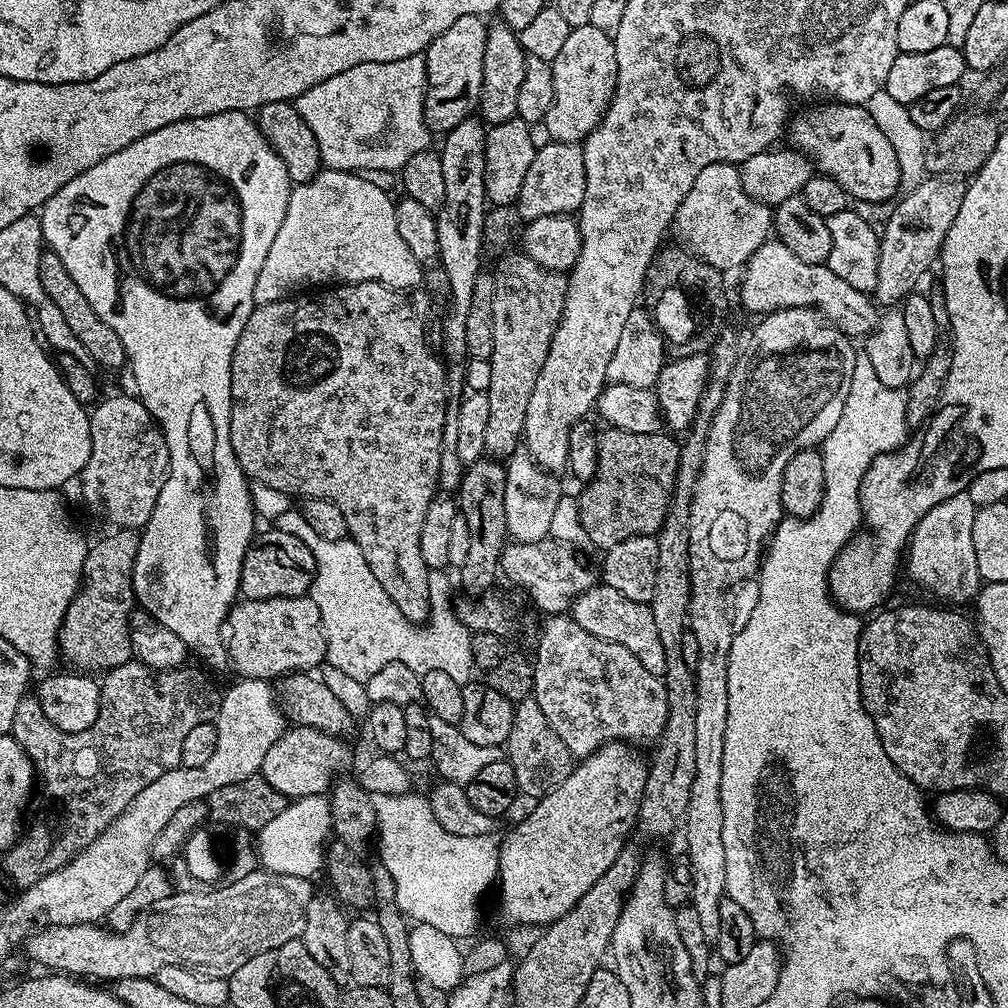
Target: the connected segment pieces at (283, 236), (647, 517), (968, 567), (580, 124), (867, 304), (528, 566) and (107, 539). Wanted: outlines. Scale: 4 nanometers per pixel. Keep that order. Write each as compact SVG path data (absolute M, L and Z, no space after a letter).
M321 170L317 172L315 178L305 184L295 185L290 194L290 202L286 206L286 218L282 218L282 226L278 229L278 234L270 246L270 251L266 254L266 262L262 262L262 270L258 270L258 282L254 282L254 305L269 304L278 302L301 290L308 290L311 284L320 284L316 286L332 286L341 284L361 284L362 282L378 282L391 288L401 290L411 289L424 276L425 269L410 254L406 242L402 242L402 234L398 234L398 218L396 217L396 205L393 197L387 191L378 189L373 183L368 182L364 174L355 172L337 172L335 170Z
M608 426L597 435L596 441L596 477L583 485L584 493L578 496L582 529L589 536L591 547L607 550L618 542L626 542L626 538L656 536L664 524L668 507L672 505L672 492L676 489L680 462L677 437L664 430L634 434L630 430Z
M968 492L954 494L946 502L938 502L918 522L906 549L908 572L928 592L937 596L937 601L952 606L964 606L980 595L982 581L978 574L978 558L974 554L974 514L977 506L970 502Z
M593 24L578 26L572 30L570 38L566 38L558 58L554 58L550 63L554 74L554 106L550 106L544 124L549 127L553 140L561 140L567 144L583 142L603 122L612 97L616 95L618 62L615 39L609 33L598 30L598 26Z
M770 238L765 244L758 246L756 253L748 259L742 275L744 275L744 281L740 284L740 300L750 311L760 312L756 314L777 312L779 308L811 308L849 338L857 338L856 336L867 338L876 330L878 308L869 293L858 290L847 284L844 279L838 278L838 274L834 274L834 270L830 270L827 263L802 262L802 258L790 254L790 250L786 250L786 246L778 239Z
M551 538L533 544L509 542L504 545L500 572L517 580L544 614L564 614L569 611L572 601L594 583L591 570L580 556L583 555L576 548Z
M116 528L89 547L84 579L64 615L58 645L59 655L63 659L65 656L72 663L69 665L81 673L104 674L133 659L130 621L134 615L136 591L132 588L132 571L139 545L139 531Z

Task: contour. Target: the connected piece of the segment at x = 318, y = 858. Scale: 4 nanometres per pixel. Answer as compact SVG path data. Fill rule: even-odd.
M327 795L295 797L266 826L258 829L258 860L279 876L312 878L326 864L326 841L332 832L332 805Z

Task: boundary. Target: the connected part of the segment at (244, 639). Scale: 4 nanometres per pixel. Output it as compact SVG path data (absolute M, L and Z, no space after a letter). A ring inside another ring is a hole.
M308 594L298 597L272 597L262 601L241 599L233 604L224 622L224 644L228 648L231 671L236 671L235 675L245 680L276 682L294 672L308 674L325 663L327 654L322 618Z

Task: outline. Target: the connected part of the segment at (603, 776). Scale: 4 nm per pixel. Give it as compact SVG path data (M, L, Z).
M627 742L603 744L598 751L583 757L573 767L571 774L550 794L539 797L528 812L525 820L520 820L516 828L508 832L505 840L499 841L500 857L498 866L498 889L500 888L500 912L512 924L553 924L565 916L614 866L614 858L626 847L624 840L631 828L637 827L640 818L640 803L646 790L646 778L650 767L647 759L639 756L639 751Z

